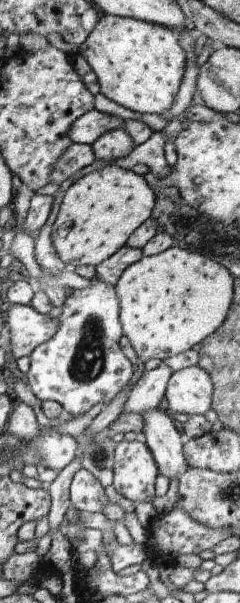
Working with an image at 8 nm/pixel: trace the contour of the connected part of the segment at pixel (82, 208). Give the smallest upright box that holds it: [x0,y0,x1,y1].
[52,165,156,270]

